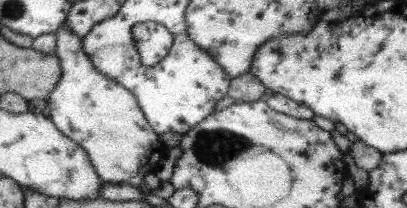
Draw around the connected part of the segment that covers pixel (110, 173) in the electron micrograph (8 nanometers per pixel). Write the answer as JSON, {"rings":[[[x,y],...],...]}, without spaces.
{"rings":[[[67,22],[55,34],[61,80],[49,94],[46,114],[59,132],[83,147],[99,178],[140,187],[143,178],[155,172],[167,147],[149,126],[133,94],[93,66],[82,49],[82,38],[70,32]]]}

